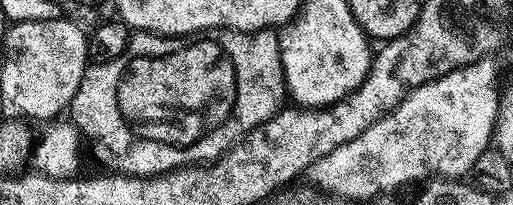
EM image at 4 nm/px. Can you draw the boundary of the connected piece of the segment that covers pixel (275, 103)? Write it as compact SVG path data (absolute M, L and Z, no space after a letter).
M226 27L205 29L193 33L190 38L134 31L130 35L129 43L133 46L133 52L159 52L162 56L176 51L186 51L190 43L194 48L197 48L197 44L213 44L213 48L217 48L217 52L221 52L221 56L229 60L229 72L233 72L233 90L239 88L235 112L237 124L254 124L258 127L277 115L286 103L287 89L281 56L281 37L272 28L260 28L258 32L237 32Z

